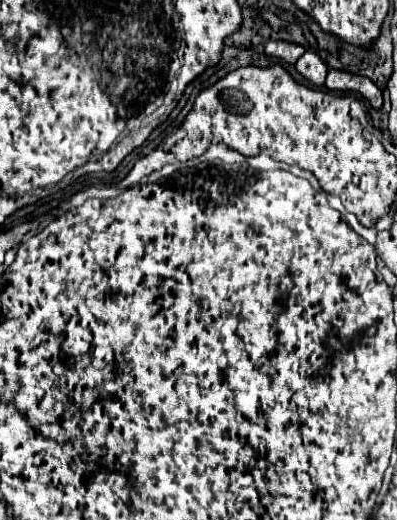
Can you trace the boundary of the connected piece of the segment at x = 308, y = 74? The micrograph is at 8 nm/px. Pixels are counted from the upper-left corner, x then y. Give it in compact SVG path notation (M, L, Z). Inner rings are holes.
M305 51L303 57L295 63L295 67L313 85L323 85L325 77L327 77L327 71L329 71L327 63L321 57L317 57L315 51Z

